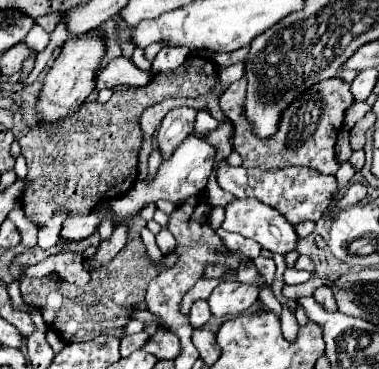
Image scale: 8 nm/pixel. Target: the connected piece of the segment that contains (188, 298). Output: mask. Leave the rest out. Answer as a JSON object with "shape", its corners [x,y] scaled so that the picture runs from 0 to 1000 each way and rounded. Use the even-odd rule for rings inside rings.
{"shape":[[[530,753],[483,805],[478,821],[478,848],[493,859],[507,821],[522,810],[546,813],[562,783],[588,762],[580,753]]]}

